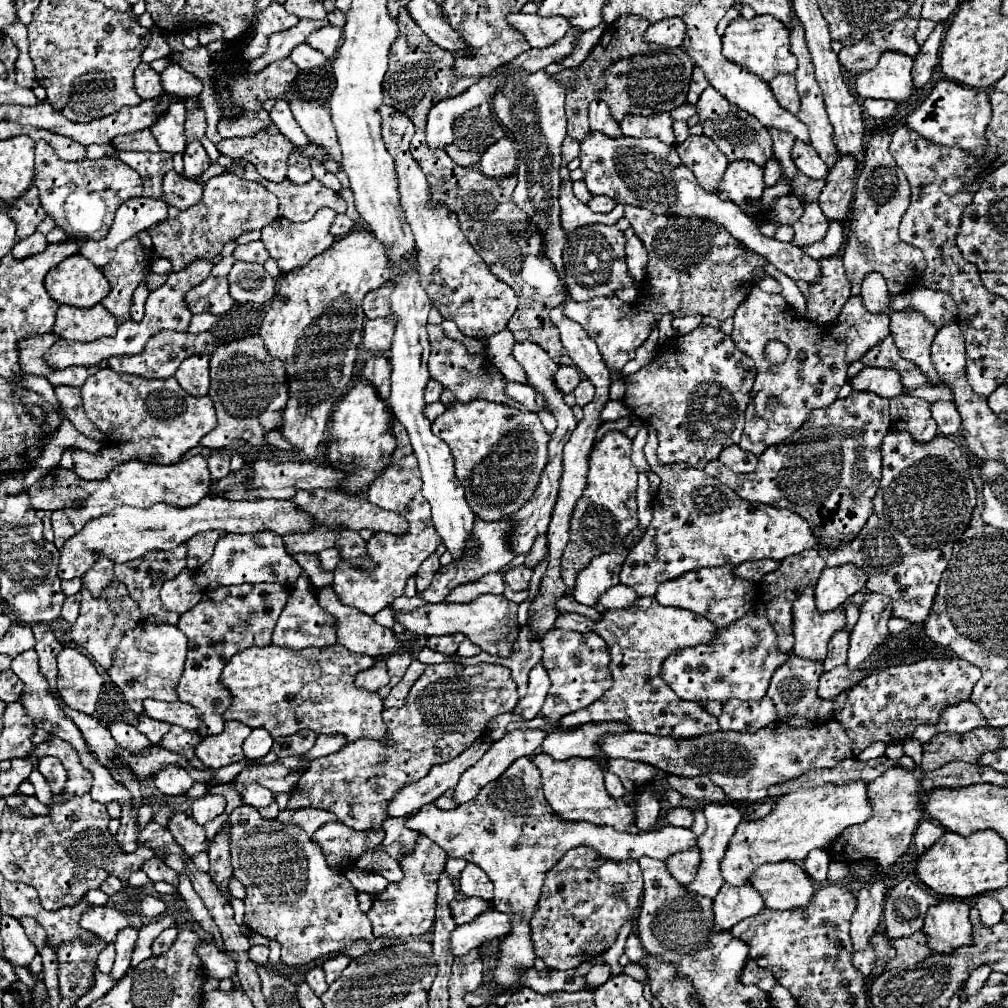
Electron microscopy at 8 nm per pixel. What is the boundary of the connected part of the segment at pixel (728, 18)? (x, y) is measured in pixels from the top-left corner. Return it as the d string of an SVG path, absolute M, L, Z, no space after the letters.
M734 5L734 7L730 7L728 9L728 13L720 19L720 23L718 23L718 35L724 35L724 29L734 21L734 19L738 19L740 17L740 9Z

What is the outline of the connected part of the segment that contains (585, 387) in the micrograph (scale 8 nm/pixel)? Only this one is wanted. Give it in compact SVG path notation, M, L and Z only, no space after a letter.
M582 379L580 385L574 389L574 395L576 395L576 403L580 407L584 407L586 403L590 403L590 399L594 397L594 385L588 381L588 379Z

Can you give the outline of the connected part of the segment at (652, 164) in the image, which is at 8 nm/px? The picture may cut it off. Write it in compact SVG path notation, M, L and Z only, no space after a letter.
M588 133L586 139L580 143L580 161L584 181L590 193L594 195L606 195L612 197L616 203L644 207L654 215L682 215L690 219L698 217L712 221L714 225L724 227L742 245L766 257L766 261L770 261L778 271L786 273L790 279L814 283L820 277L820 265L816 259L808 257L804 251L800 251L800 247L794 247L792 243L780 243L776 239L764 237L758 231L756 221L750 219L740 207L700 187L692 171L680 161L678 153L674 151L674 145L666 145L660 139L610 139L602 133Z

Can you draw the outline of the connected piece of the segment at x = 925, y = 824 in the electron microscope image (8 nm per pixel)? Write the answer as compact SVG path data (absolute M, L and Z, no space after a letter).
M922 821L916 829L914 835L914 847L916 847L916 855L922 855L924 851L928 851L944 833L946 829L942 825L934 825L930 821Z

